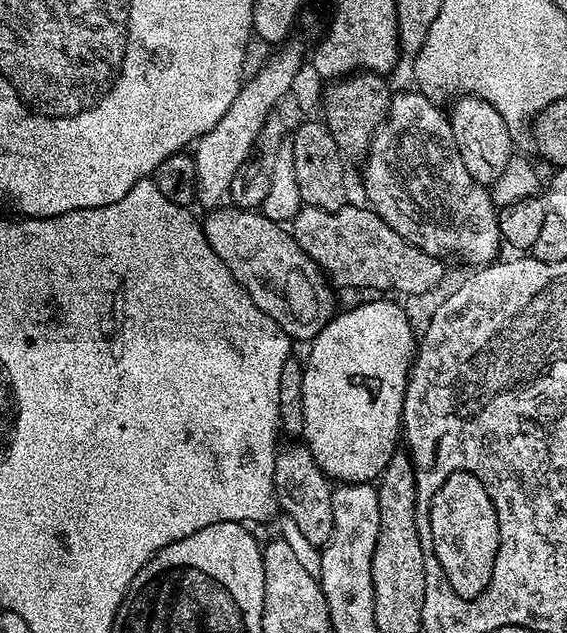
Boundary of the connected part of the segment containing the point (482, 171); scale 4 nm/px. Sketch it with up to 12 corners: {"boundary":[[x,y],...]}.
{"boundary":[[461,95],[450,122],[474,181],[491,185],[514,133],[482,97]]}

